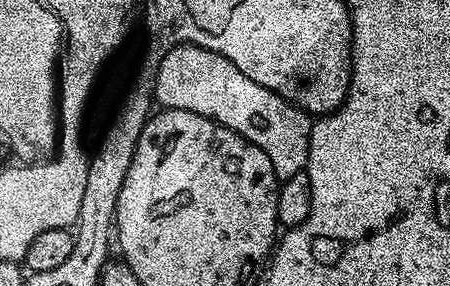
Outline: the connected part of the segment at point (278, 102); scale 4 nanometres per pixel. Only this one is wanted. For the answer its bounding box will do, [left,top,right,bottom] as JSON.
[152,44,311,181]

